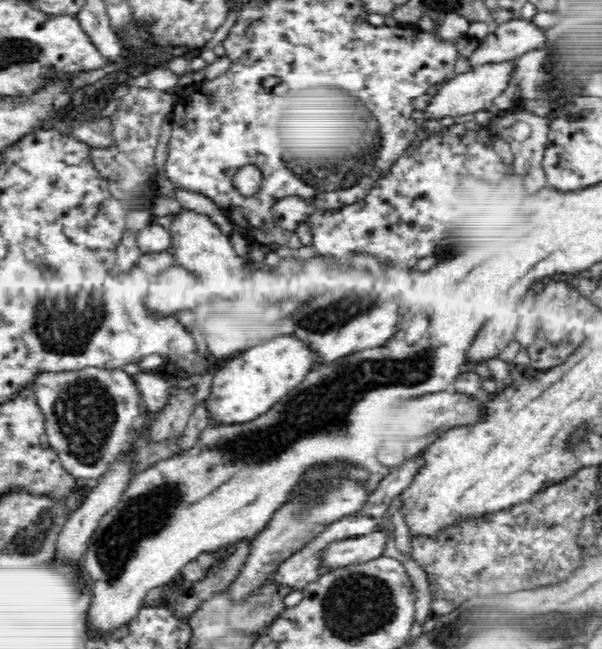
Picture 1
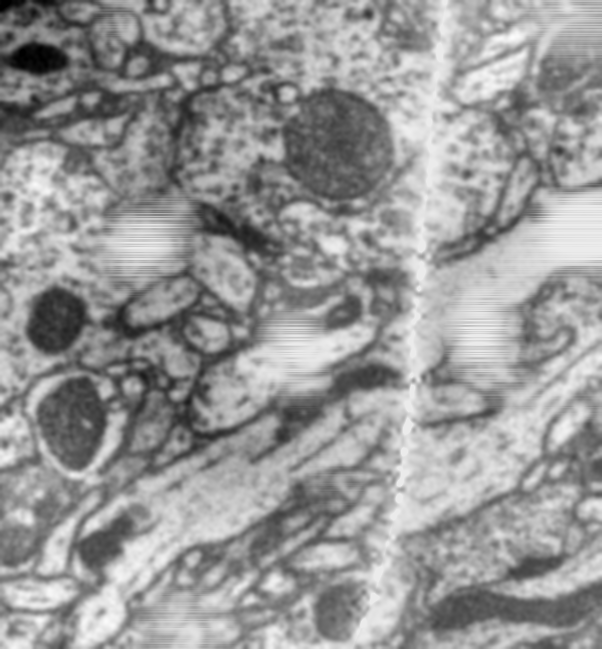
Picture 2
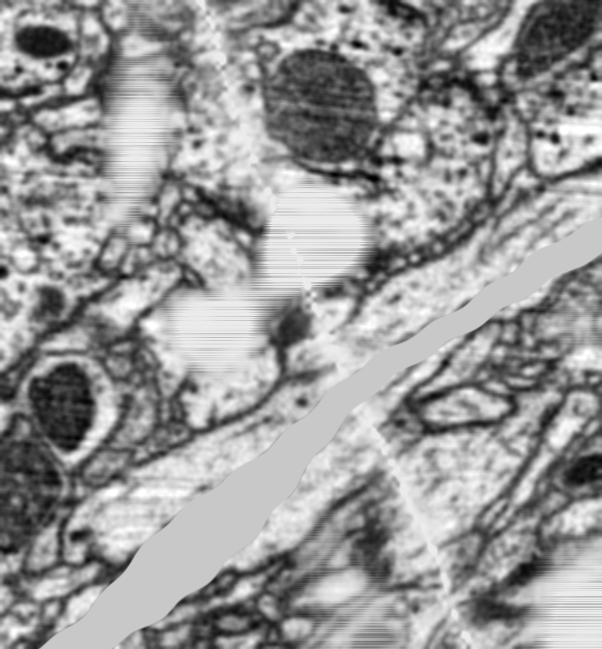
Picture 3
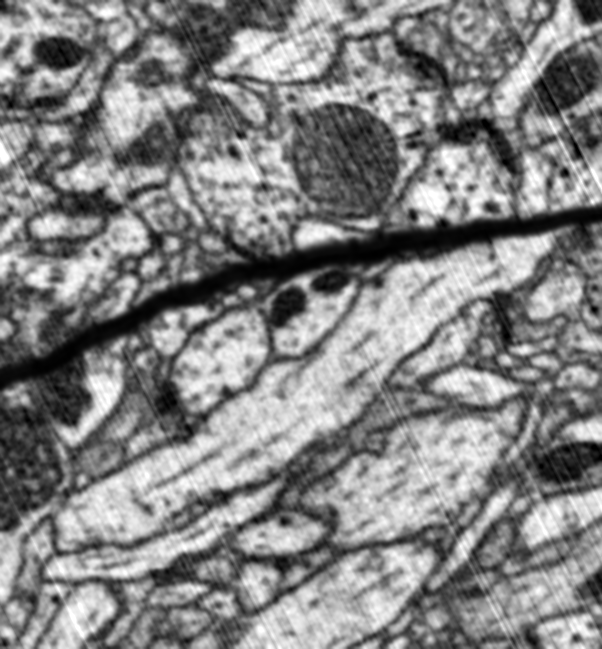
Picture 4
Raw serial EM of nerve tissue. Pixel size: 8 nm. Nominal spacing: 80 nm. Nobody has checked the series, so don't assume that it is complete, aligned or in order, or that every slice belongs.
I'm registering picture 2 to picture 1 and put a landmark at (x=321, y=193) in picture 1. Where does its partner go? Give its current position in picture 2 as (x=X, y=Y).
(x=331, y=201)

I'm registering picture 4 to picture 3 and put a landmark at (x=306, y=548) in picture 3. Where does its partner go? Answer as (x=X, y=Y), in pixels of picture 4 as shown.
(x=275, y=492)

